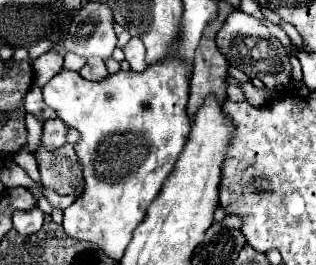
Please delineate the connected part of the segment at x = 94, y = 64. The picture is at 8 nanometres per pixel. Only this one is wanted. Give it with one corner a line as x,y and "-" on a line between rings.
92,56
87,59
86,64
80,70
80,76
86,80
102,80
109,75
109,72
102,59

